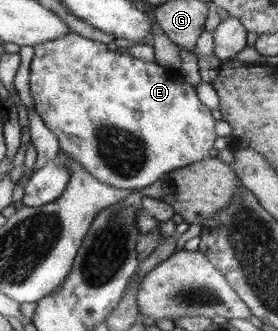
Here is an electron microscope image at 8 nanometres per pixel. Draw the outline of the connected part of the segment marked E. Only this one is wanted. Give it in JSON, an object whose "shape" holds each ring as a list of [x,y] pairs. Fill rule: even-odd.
{"shape":[[[70,32],[64,37],[54,41],[42,42],[33,48],[34,56],[30,64],[29,94],[32,97],[33,107],[38,118],[44,121],[46,128],[58,140],[59,150],[68,154],[70,158],[74,158],[88,174],[93,175],[101,183],[106,183],[108,186],[119,189],[141,189],[151,186],[162,176],[170,174],[170,172],[176,169],[196,161],[201,161],[208,156],[208,150],[212,148],[212,142],[216,138],[216,134],[212,130],[214,128],[214,120],[210,116],[210,110],[204,104],[198,102],[195,88],[187,84],[178,72],[167,71],[164,67],[157,66],[155,63],[143,62],[140,59],[133,58],[131,55],[125,56],[124,54],[114,53],[112,46],[109,47]]]}

